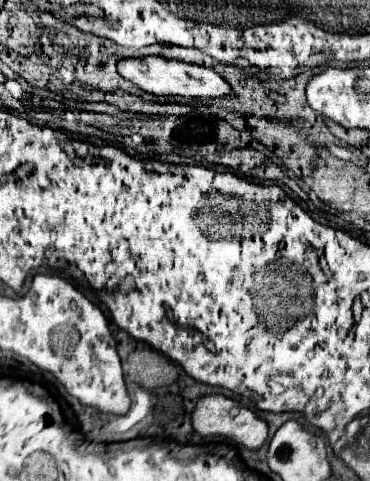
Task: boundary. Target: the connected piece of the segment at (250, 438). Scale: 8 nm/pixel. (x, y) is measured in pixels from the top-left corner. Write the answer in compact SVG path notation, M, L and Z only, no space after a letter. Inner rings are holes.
M206 394L198 398L196 408L192 412L192 428L200 436L226 436L240 444L244 444L250 450L260 448L268 440L268 426L264 420L260 420L254 412L244 408L240 402L226 398L224 394Z

